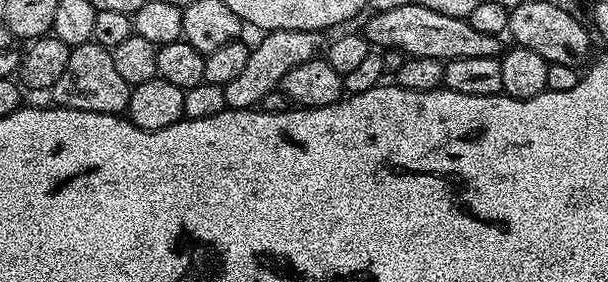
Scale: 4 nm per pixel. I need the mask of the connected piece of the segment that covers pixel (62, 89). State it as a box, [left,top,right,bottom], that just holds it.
[48,40,132,115]

